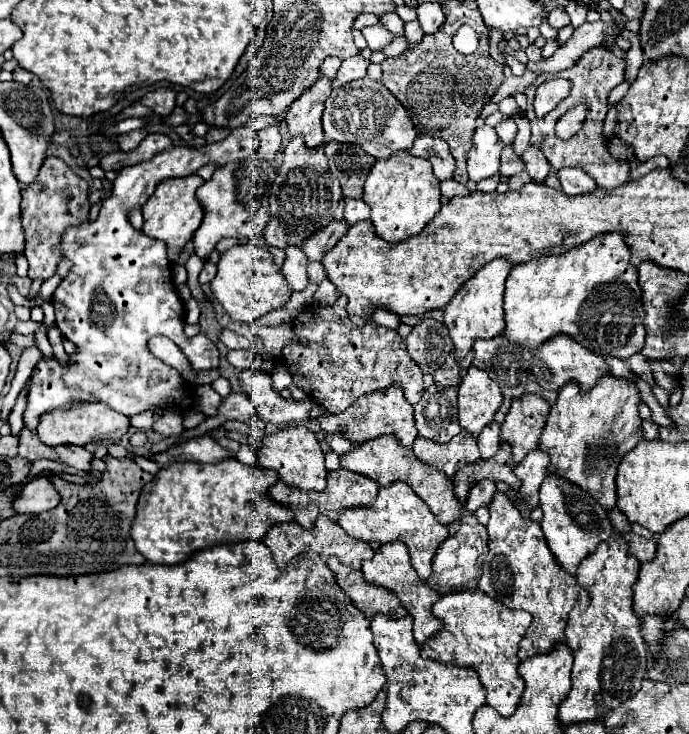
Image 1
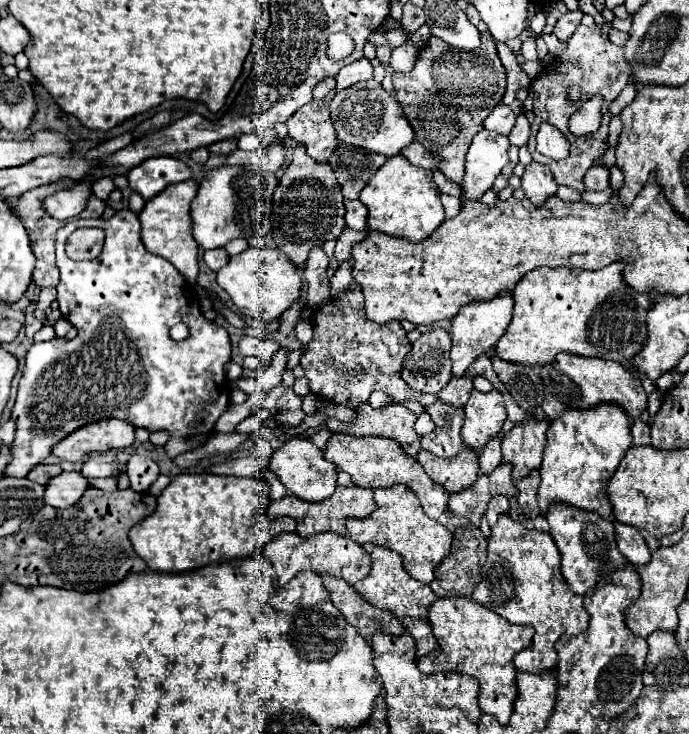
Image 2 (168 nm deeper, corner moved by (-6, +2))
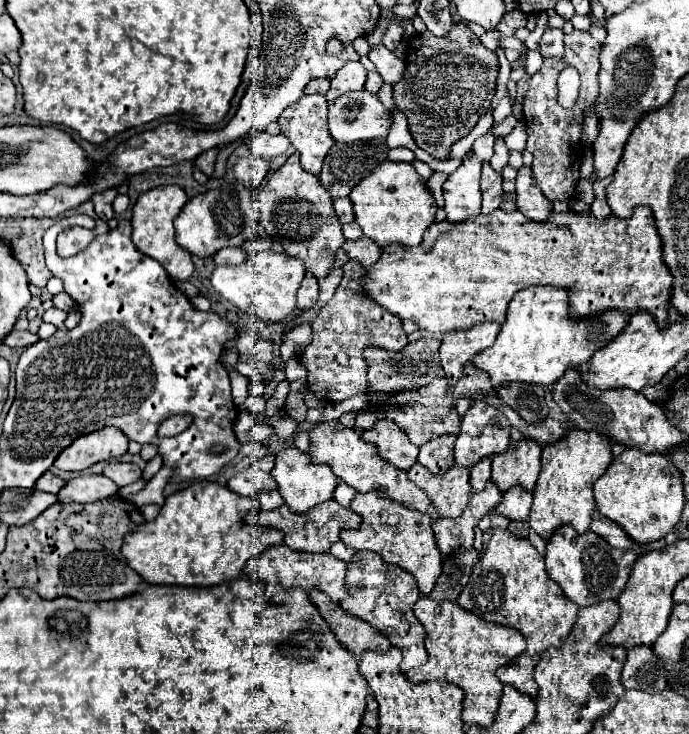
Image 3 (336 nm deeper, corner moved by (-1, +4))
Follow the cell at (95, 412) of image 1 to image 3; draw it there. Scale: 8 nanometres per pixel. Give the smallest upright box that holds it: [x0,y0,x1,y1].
[55,427,129,471]

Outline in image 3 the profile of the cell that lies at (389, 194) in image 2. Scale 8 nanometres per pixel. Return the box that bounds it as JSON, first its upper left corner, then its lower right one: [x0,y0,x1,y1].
[349,161,435,249]

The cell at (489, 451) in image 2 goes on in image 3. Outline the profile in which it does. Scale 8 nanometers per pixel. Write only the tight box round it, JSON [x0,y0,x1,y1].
[469,457,491,493]

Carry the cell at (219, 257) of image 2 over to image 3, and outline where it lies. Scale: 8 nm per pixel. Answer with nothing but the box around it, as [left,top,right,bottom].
[213,247,247,265]

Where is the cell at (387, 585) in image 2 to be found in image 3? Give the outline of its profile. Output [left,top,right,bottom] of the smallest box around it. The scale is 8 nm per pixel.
[341,551,427,673]

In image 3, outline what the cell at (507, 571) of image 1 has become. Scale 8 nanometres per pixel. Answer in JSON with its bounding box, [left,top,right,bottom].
[457,529,579,697]

